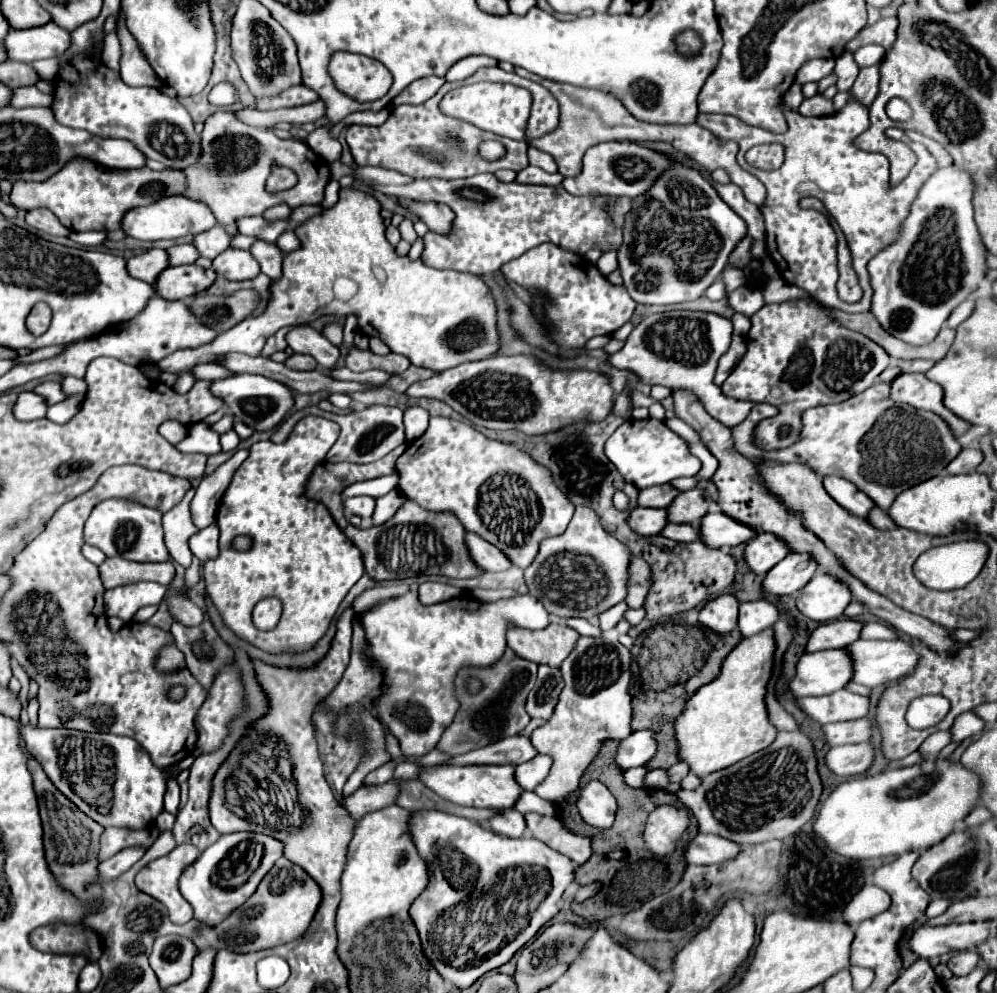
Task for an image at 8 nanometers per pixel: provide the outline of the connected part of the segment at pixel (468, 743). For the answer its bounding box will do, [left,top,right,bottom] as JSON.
[437,649,537,755]

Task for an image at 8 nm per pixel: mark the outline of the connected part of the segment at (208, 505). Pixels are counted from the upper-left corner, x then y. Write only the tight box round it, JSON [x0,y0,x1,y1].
[191,449,249,529]

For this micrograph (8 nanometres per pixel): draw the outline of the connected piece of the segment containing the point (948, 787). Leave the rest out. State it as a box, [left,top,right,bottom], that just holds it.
[813,759,979,861]

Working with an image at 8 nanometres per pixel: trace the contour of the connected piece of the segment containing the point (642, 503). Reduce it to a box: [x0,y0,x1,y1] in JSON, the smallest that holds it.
[637,485,679,509]

